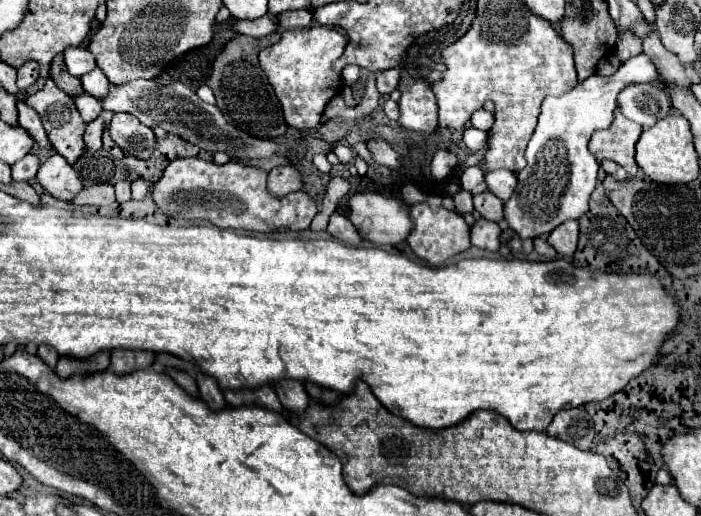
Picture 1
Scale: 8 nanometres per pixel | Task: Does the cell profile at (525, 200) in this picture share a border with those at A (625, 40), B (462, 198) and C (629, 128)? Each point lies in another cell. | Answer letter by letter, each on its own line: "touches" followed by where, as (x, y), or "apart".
A: touches (632, 57)
B: apart
C: touches (593, 133)

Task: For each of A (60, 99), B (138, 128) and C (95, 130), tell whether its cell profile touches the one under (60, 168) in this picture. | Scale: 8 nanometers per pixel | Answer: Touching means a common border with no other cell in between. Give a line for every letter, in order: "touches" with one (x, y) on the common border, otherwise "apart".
A: touches (64, 158)
B: apart
C: apart

